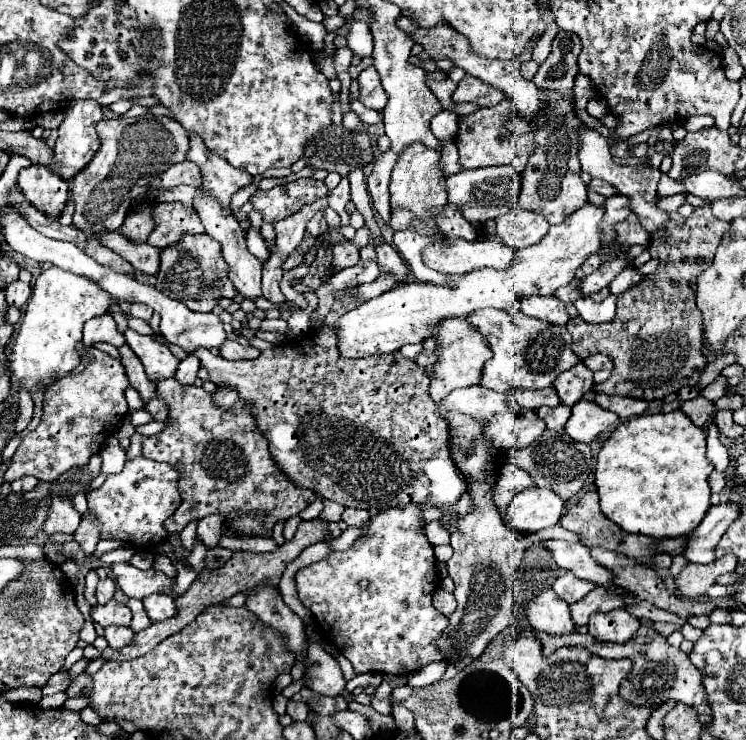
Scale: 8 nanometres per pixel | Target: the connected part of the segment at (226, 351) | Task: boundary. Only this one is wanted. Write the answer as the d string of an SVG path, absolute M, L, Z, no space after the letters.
M225 341L219 347L219 353L221 353L221 357L235 361L235 359L255 359L255 357L259 357L261 351L251 345L241 345L237 341Z

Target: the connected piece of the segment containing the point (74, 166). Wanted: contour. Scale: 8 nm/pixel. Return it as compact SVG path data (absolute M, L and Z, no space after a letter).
M79 99L71 107L65 109L63 123L59 125L59 139L55 143L55 161L49 165L55 173L59 173L63 179L75 177L95 155L99 149L99 137L95 133L95 123L103 119L101 105L95 99Z

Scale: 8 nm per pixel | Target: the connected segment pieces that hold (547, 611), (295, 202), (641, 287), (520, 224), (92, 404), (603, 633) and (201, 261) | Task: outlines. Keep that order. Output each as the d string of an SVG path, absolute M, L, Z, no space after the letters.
M547 589L535 597L525 609L525 615L533 629L547 635L569 635L577 629L569 613L569 605L561 601L553 589Z
M295 179L287 185L273 187L269 191L255 191L251 203L255 209L263 213L263 221L279 221L297 213L303 205L313 203L315 199L323 197L329 189L323 181L317 179Z
M703 201L703 207L695 209L691 217L687 217L683 223L675 223L673 219L667 221L667 241L655 241L651 245L653 259L659 261L657 271L651 275L645 275L637 285L629 287L617 297L617 315L609 323L587 323L581 317L571 318L566 329L572 337L572 350L583 360L590 354L607 353L615 367L611 377L595 385L595 393L607 393L607 395L619 395L619 397L639 397L645 401L663 399L669 393L679 391L683 385L695 385L705 369L705 359L701 355L703 345L703 321L699 317L699 309L695 309L695 281L707 265L711 265L711 257L715 255L715 249L723 237L723 233L729 229L729 223L723 223L713 217L711 213L711 201Z
M511 209L503 217L493 219L495 233L513 249L521 249L541 241L549 229L547 219L541 213L531 213L527 209Z
M81 347L79 353L83 359L89 355L85 369L63 377L61 383L53 383L51 389L47 389L41 423L17 447L5 471L5 481L11 483L25 475L33 475L41 481L55 481L71 467L85 465L125 421L129 405L123 391L129 387L129 381L123 373L123 365L95 347Z
M613 609L609 613L591 615L587 627L589 627L589 635L593 635L597 641L625 643L635 635L641 623L625 609Z
M185 233L183 239L179 239L175 245L169 245L169 249L161 249L161 267L157 271L155 287L161 293L167 293L169 297L185 303L191 311L207 313L213 311L221 297L233 299L237 295L227 273L229 265L223 261L221 245L215 239L211 239L207 233Z

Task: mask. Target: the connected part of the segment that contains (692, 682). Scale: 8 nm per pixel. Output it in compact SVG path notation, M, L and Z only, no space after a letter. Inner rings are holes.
M643 625L633 639L637 641L639 653L631 657L633 671L629 677L625 677L625 681L619 687L619 697L623 697L623 701L627 701L629 705L639 705L639 707L647 705L651 709L657 709L659 705L667 701L681 701L697 709L707 701L699 671L679 647L669 645L665 637L661 637L653 627L647 627L647 625ZM645 639L649 639L647 649L645 649Z

